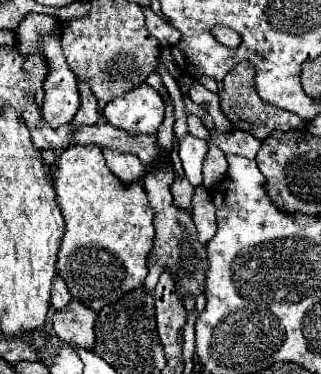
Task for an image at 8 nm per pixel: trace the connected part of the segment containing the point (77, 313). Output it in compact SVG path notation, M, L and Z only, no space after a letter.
M71 300L71 304L63 312L55 312L53 318L53 330L71 348L87 348L93 350L95 346L95 312L83 306L77 300Z

